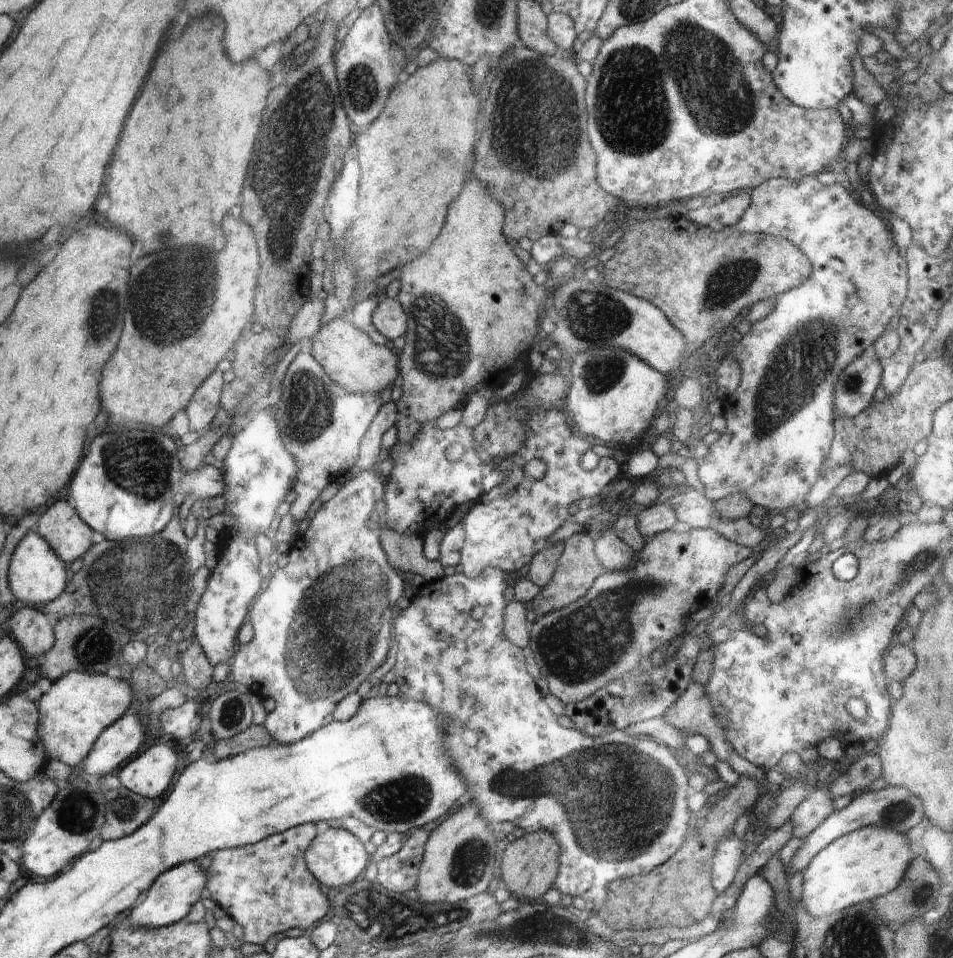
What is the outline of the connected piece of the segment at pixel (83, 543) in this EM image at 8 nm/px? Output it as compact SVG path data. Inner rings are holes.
M68 502L52 504L39 519L37 533L45 537L62 561L74 562L90 548L92 530Z

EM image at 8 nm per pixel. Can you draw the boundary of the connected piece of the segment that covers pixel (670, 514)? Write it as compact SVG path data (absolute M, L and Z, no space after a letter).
M656 502L637 513L637 526L644 538L669 531L677 521L675 506L670 503Z

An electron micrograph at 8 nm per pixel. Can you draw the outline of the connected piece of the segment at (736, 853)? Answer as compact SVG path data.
M734 834L726 836L726 840L718 842L718 848L712 856L712 886L716 892L724 892L732 884L734 876L746 853L746 843Z

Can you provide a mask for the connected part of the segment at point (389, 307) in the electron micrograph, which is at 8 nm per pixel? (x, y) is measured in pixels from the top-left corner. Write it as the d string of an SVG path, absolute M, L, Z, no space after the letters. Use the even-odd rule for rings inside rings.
M386 297L374 309L371 316L374 328L387 339L394 340L407 331L406 314L396 299Z

